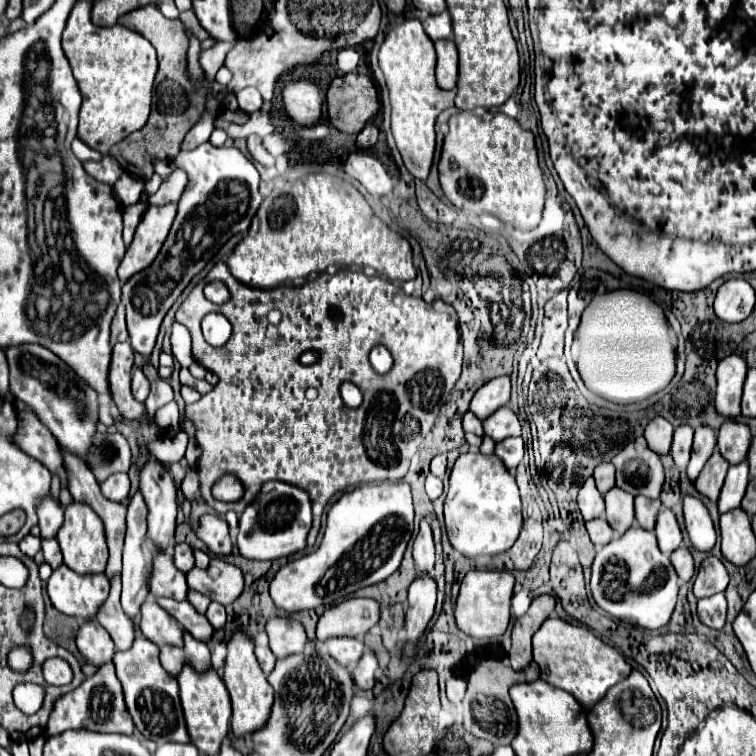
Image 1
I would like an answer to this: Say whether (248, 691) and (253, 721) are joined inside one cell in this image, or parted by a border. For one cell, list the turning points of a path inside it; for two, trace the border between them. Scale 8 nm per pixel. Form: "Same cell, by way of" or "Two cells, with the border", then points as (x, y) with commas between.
Same cell, by way of (243, 708)

